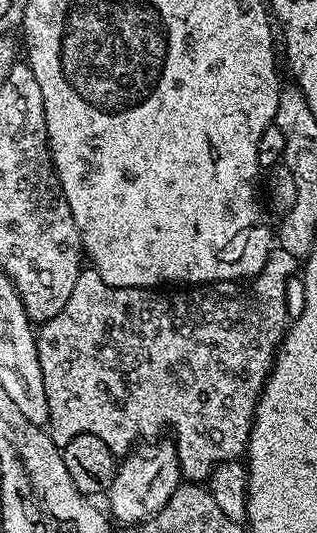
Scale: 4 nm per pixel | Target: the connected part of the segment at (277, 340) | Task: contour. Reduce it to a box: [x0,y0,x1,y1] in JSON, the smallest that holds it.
[35,247,299,482]

